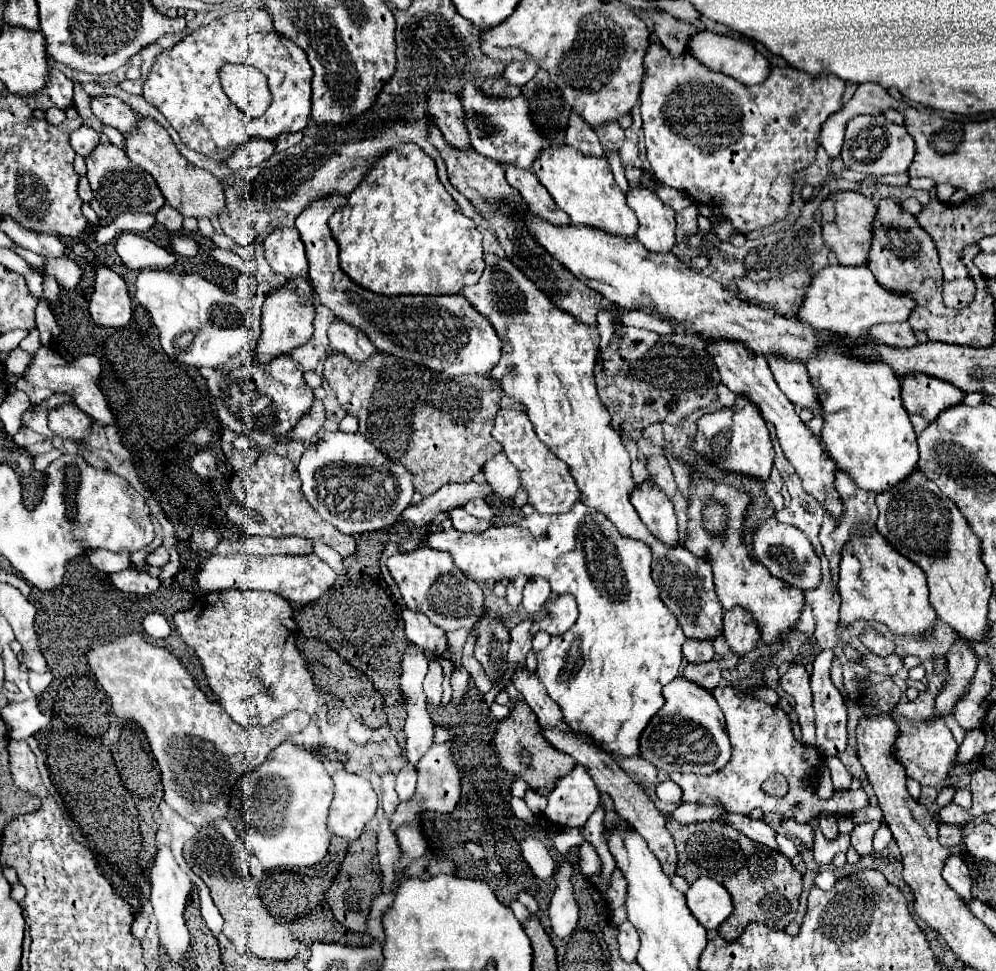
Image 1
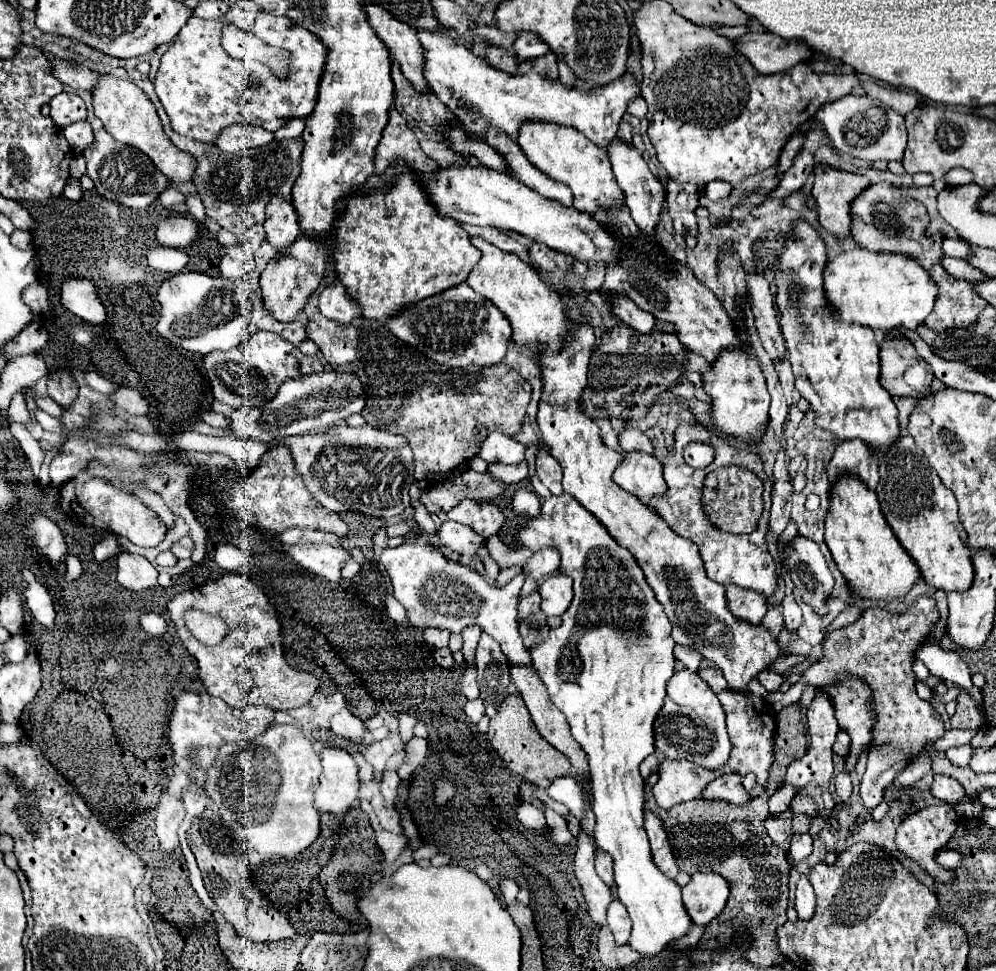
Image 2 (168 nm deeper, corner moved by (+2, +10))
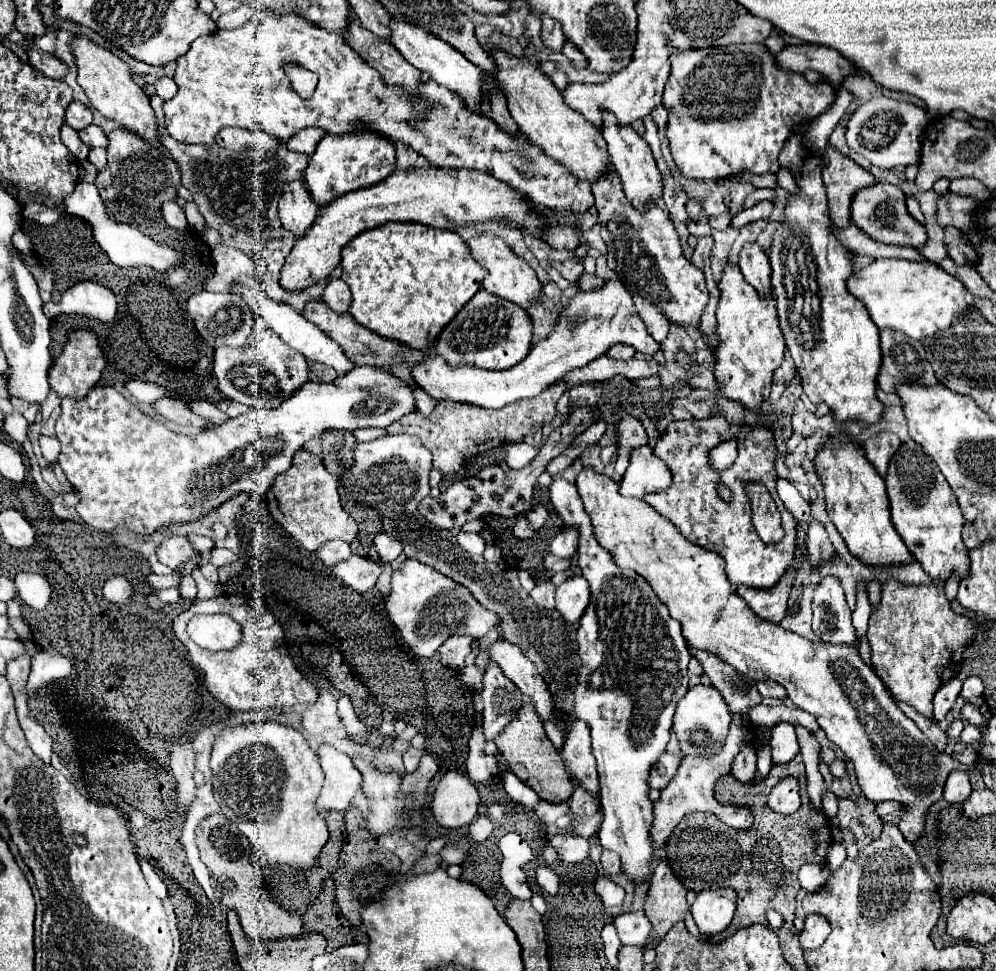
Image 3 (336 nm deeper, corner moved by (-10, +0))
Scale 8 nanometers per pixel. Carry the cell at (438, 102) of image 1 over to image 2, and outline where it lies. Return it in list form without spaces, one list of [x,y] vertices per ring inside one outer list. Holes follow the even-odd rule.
[[[365,4],[367,22],[375,30],[375,34],[385,42],[391,56],[401,66],[403,74],[415,88],[427,88],[427,82],[423,80],[423,52],[419,52],[419,40],[417,30],[407,28],[407,24],[395,20],[385,8],[379,8],[375,4]]]

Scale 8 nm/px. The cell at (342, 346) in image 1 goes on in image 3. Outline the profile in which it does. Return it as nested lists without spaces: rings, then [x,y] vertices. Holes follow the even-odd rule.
[[[331,280],[323,294],[325,304],[335,310],[335,314],[347,314],[347,306],[351,306],[351,292],[343,280]]]

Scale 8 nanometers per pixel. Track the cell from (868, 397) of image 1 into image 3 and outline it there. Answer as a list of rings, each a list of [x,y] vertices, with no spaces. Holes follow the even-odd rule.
[[[795,134],[789,138],[787,146],[779,154],[779,164],[789,168],[801,188],[801,194],[789,198],[789,206],[785,210],[785,220],[777,226],[773,234],[773,246],[769,252],[771,260],[771,284],[775,288],[775,302],[779,312],[781,330],[787,342],[787,350],[795,362],[797,372],[801,374],[803,392],[815,404],[827,404],[835,422],[861,420],[867,424],[875,424],[883,418],[885,404],[877,398],[877,376],[881,370],[881,344],[879,344],[879,328],[871,322],[863,304],[847,292],[845,280],[851,276],[851,252],[841,246],[841,242],[829,232],[829,208],[827,194],[821,180],[821,156],[809,152],[801,146],[801,136]]]

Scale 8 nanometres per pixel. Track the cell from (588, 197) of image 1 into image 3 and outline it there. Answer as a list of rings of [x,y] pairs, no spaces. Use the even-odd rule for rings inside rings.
[[[495,50],[497,78],[501,88],[507,92],[507,106],[511,118],[517,122],[519,130],[527,140],[539,144],[543,154],[561,162],[575,174],[579,180],[587,180],[595,184],[603,174],[607,174],[611,166],[611,156],[607,154],[607,144],[595,126],[591,126],[579,112],[571,110],[559,90],[551,84],[551,80],[539,70],[539,62],[535,58],[509,58],[503,50]]]

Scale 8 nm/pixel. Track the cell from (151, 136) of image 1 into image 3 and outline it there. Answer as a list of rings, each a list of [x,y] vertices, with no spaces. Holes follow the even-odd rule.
[[[75,38],[73,54],[77,60],[77,68],[79,68],[77,82],[85,90],[93,108],[99,110],[105,118],[119,122],[121,128],[131,130],[133,134],[143,138],[149,146],[155,146],[157,150],[161,150],[161,136],[159,136],[155,110],[151,108],[149,96],[131,80],[129,66],[123,60],[119,60],[115,54],[93,44],[87,38]]]

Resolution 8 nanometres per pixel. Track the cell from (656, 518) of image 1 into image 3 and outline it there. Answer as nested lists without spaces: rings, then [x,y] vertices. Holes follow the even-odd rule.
[[[649,446],[637,448],[631,452],[629,468],[621,480],[621,494],[643,498],[645,494],[667,490],[673,482],[673,476],[663,460],[659,460]]]

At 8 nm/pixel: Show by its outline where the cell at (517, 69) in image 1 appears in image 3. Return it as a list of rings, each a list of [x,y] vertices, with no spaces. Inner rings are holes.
[[[543,18],[543,28],[541,28],[541,42],[545,48],[551,52],[561,52],[565,44],[565,36],[561,30],[561,24],[555,22],[553,18]]]

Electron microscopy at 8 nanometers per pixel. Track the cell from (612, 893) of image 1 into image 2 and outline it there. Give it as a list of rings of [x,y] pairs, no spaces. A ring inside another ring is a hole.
[[[599,850],[597,854],[595,854],[595,870],[597,870],[597,874],[599,874],[599,878],[609,886],[609,888],[613,888],[613,876],[611,876],[611,856],[607,856],[607,852],[603,852],[603,850]]]

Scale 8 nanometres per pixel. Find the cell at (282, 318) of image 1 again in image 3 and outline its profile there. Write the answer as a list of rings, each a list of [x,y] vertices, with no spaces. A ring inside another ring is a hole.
[[[467,168],[395,170],[387,180],[369,188],[343,194],[341,198],[319,210],[313,226],[303,238],[297,240],[291,254],[287,256],[287,262],[281,270],[279,286],[287,292],[301,292],[329,278],[331,272],[341,264],[341,250],[347,242],[351,242],[351,238],[389,220],[421,222],[443,230],[455,230],[459,226],[479,222],[509,220],[525,236],[541,238],[545,232],[539,212],[515,188],[507,186],[507,182],[501,182],[487,172]]]

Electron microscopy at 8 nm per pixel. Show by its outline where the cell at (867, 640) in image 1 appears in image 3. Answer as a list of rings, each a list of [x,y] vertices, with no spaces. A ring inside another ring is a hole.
[[[891,580],[883,588],[879,610],[873,610],[869,620],[867,640],[871,648],[871,666],[897,702],[933,720],[933,696],[945,680],[957,676],[961,654],[975,632],[977,628],[969,618],[951,610],[943,588],[901,586]]]

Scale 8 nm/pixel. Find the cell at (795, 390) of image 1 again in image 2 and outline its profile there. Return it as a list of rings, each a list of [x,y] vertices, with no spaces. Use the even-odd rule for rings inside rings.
[[[751,272],[747,274],[747,298],[751,304],[751,312],[755,316],[755,328],[761,336],[761,342],[765,350],[771,354],[771,358],[785,358],[787,350],[783,348],[783,334],[779,332],[779,320],[773,306],[773,296],[769,290],[769,282],[763,278],[763,274]]]

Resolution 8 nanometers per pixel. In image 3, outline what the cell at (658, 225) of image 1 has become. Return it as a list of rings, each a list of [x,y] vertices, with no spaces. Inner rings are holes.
[[[603,114],[603,132],[601,134],[609,146],[609,156],[611,156],[613,168],[621,176],[623,190],[625,190],[625,196],[629,198],[629,202],[633,206],[637,206],[639,212],[643,212],[643,210],[647,210],[647,204],[651,200],[663,198],[663,178],[661,178],[661,172],[655,164],[649,144],[631,126],[621,128],[617,124],[617,120],[613,118],[613,114]]]

